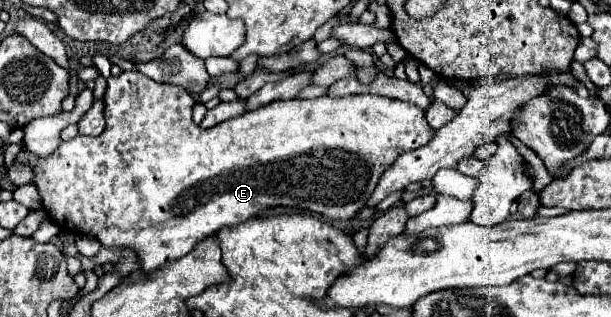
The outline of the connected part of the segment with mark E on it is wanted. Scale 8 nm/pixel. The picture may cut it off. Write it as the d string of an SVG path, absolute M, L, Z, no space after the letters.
M122 72L118 78L110 76L108 78L108 88L104 94L104 102L106 102L106 128L100 136L90 138L90 136L76 136L68 142L60 142L60 146L50 154L50 156L36 156L28 150L20 150L16 156L18 164L28 164L34 170L34 178L32 184L38 188L40 198L42 198L42 206L46 210L46 214L62 228L62 230L70 230L76 234L92 234L102 246L130 246L138 252L138 260L140 260L140 268L144 272L156 270L158 266L182 258L186 256L198 240L204 240L206 236L234 226L234 224L242 224L250 218L262 216L262 212L266 208L276 208L276 206L290 206L290 208L302 208L302 210L310 210L316 214L322 214L326 218L334 218L334 220L350 220L360 208L364 208L366 200L370 198L370 194L374 192L380 176L396 162L396 158L402 152L408 150L416 150L420 146L426 146L428 140L432 140L434 128L430 128L430 124L426 122L426 114L424 110L420 110L418 106L410 104L410 102L398 102L392 98L382 98L382 96L372 96L372 94L356 94L356 96L346 96L342 98L342 104L336 108L336 100L330 96L320 96L314 100L284 100L284 102L272 102L268 106L262 106L254 112L244 112L242 116L236 116L224 124L218 124L210 130L202 130L200 126L196 126L192 122L192 106L194 102L188 102L188 94L186 90L178 90L178 86L174 84L158 84L154 80L150 80L148 76L140 74L140 72Z

